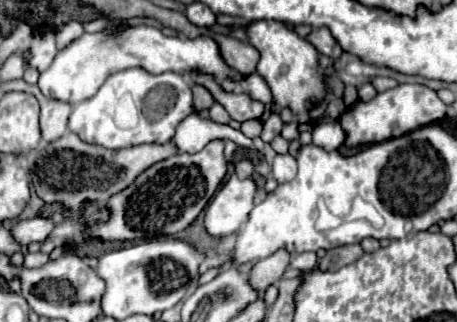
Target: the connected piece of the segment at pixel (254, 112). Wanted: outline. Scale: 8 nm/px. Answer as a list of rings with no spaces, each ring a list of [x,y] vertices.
[[[190,74],[190,78],[192,78],[194,82],[206,86],[206,88],[212,92],[214,100],[220,102],[220,104],[226,108],[226,112],[230,114],[230,118],[236,120],[236,122],[240,122],[240,124],[246,122],[246,120],[256,120],[256,118],[260,118],[260,116],[264,114],[264,104],[258,102],[258,100],[252,100],[252,98],[250,98],[248,94],[244,94],[244,92],[242,92],[242,94],[224,92],[224,90],[218,86],[218,82],[214,82],[214,78],[210,78],[210,76]]]

